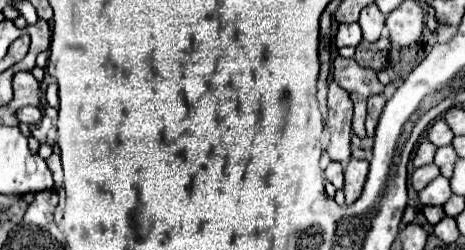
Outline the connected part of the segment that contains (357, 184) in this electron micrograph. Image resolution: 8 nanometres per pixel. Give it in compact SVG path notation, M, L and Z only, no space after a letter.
M351 160L349 166L345 166L345 202L347 204L353 204L361 192L363 192L363 184L365 184L365 178L367 178L367 172L369 172L369 162L365 160Z

